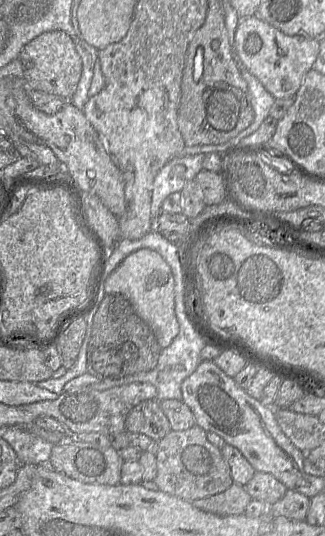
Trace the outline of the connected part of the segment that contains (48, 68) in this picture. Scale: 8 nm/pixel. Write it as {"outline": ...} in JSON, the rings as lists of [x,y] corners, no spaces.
{"outline":[[[64,31],[45,32],[29,42],[22,50],[19,59],[23,64],[23,78],[30,89],[40,90],[70,100],[82,76],[83,63],[72,38]]]}

